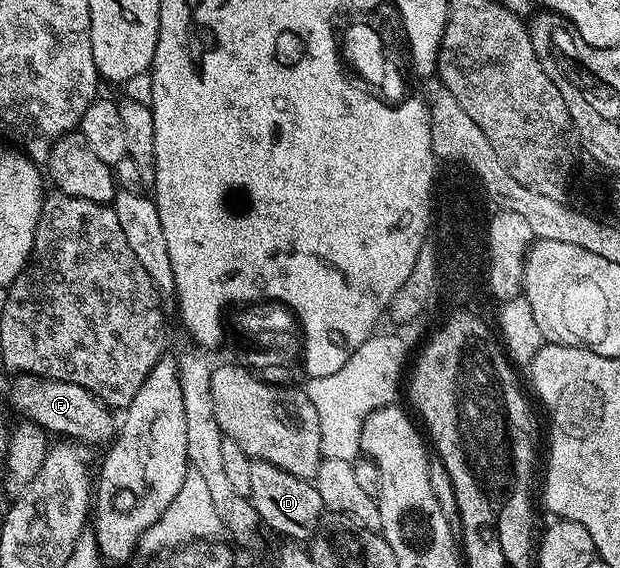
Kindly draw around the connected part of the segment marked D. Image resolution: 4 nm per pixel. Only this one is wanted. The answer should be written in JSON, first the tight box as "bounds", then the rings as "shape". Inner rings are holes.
{"bounds":[248,460,324,543],"shape":[[[251,460],[250,466],[252,467],[251,482],[252,491],[248,498],[251,505],[258,513],[259,522],[263,526],[266,525],[270,529],[275,529],[278,533],[283,533],[286,539],[294,543],[306,543],[314,535],[314,530],[318,528],[323,516],[324,506],[320,499],[320,491],[310,481],[300,479],[296,475],[292,475],[288,471],[284,471],[280,467],[276,467],[267,461]]]}

